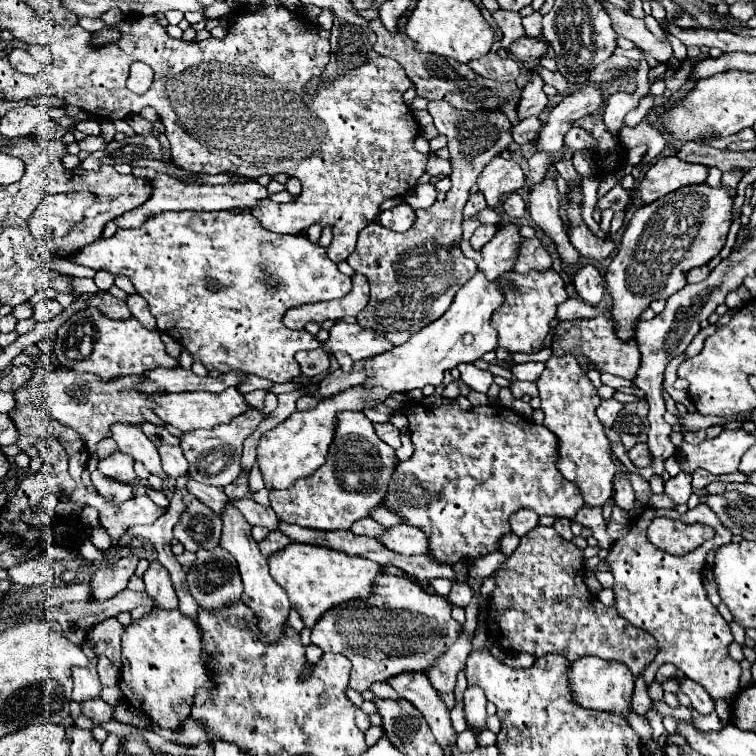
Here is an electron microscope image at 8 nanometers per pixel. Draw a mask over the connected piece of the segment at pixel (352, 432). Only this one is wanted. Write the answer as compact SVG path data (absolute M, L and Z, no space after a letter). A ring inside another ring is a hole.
M340 412L334 424L334 440L326 462L308 478L296 480L286 490L272 490L270 504L276 516L286 524L298 524L316 530L350 530L350 526L372 514L386 494L388 482L398 466L394 450L380 442L374 424L362 412Z

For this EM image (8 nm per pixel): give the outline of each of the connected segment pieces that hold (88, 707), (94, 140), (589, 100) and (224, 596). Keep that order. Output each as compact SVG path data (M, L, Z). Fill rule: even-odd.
M96 698L96 700L82 702L82 714L84 714L86 718L90 718L92 722L96 722L96 724L104 724L104 722L112 720L112 716L114 716L114 706L110 706L110 704L104 702L102 698Z
M86 136L82 142L78 142L78 146L84 152L96 152L96 150L104 150L106 142L100 136Z
M578 86L576 92L564 96L564 100L550 112L546 126L540 130L538 138L528 144L532 152L554 154L564 146L564 134L572 128L576 118L584 118L584 114L598 114L604 104L600 86Z
M220 546L214 548L214 550L200 550L196 554L196 562L192 564L186 580L188 580L188 586L190 586L192 598L204 610L216 612L216 610L228 608L228 606L232 606L232 604L236 604L236 602L242 600L244 586L240 582L238 570L236 570L236 560L232 558L232 554L228 554ZM208 588L210 588L210 592L208 592Z

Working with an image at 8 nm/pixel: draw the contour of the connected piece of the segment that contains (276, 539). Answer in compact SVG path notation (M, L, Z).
M270 532L268 538L264 542L260 542L260 552L262 552L264 558L268 558L270 554L286 548L288 544L290 544L290 540L282 532Z

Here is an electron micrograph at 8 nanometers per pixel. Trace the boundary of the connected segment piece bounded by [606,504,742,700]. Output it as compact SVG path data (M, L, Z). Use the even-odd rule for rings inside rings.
M698 504L696 508L688 510L688 522L708 524L716 530L716 534L709 542L704 542L685 556L674 556L658 550L646 540L646 526L654 516L660 514L660 510L646 508L644 514L634 520L630 532L610 548L606 562L610 564L610 572L614 576L612 588L616 594L616 610L632 626L646 630L658 642L658 654L644 670L646 684L654 682L654 674L662 664L672 662L686 674L686 678L702 684L714 700L726 700L740 690L742 668L728 656L732 632L716 606L708 600L708 592L702 582L702 570L706 566L706 554L730 543L732 532L722 526L708 504Z

